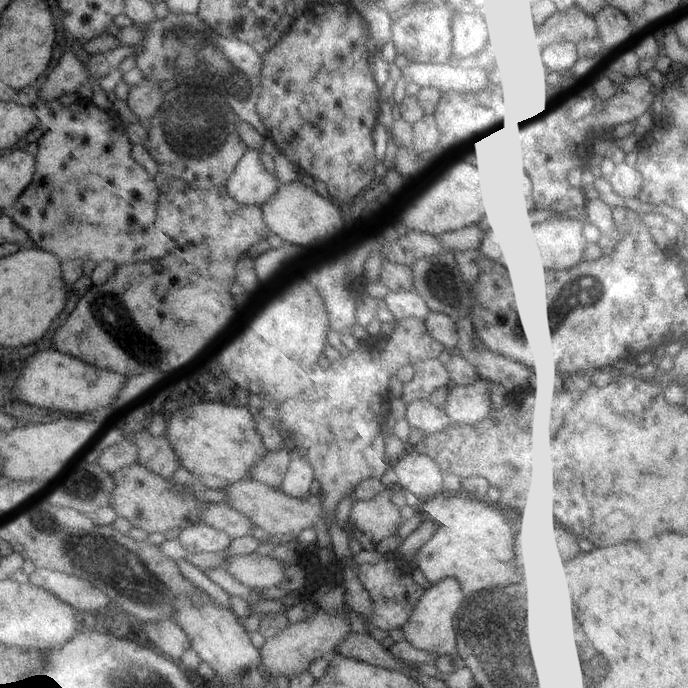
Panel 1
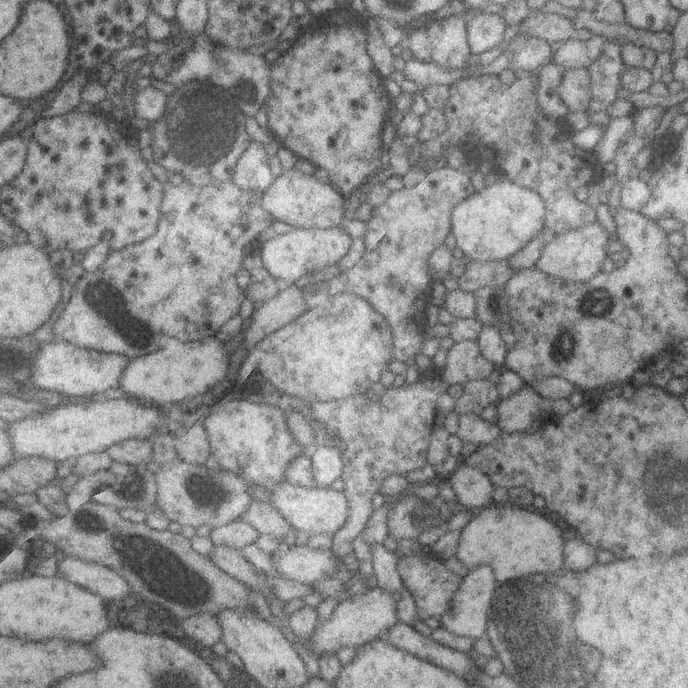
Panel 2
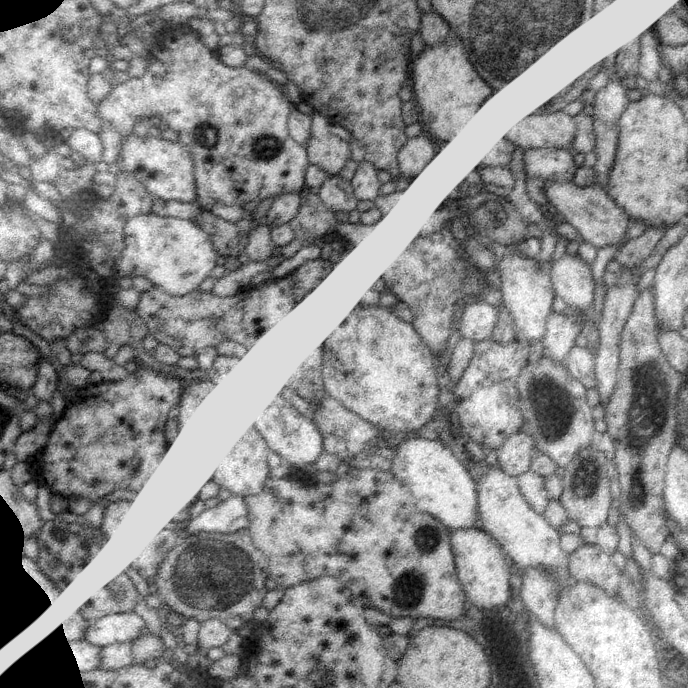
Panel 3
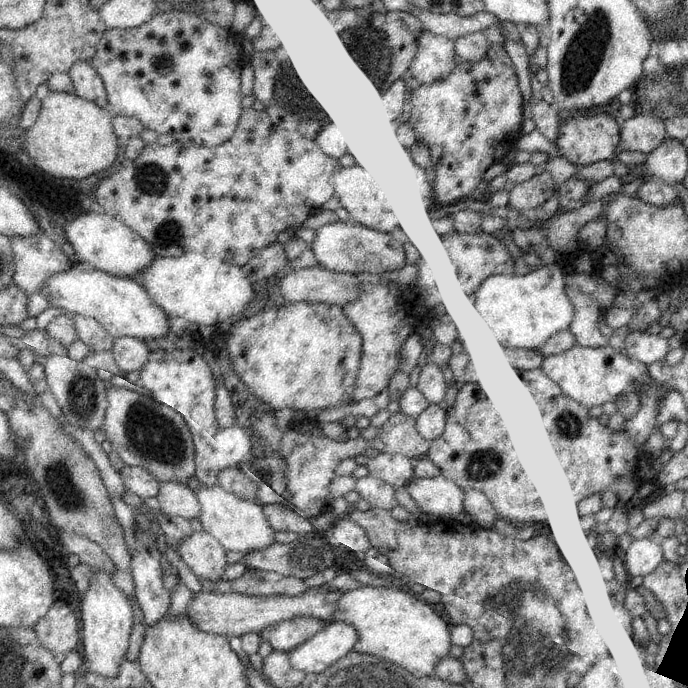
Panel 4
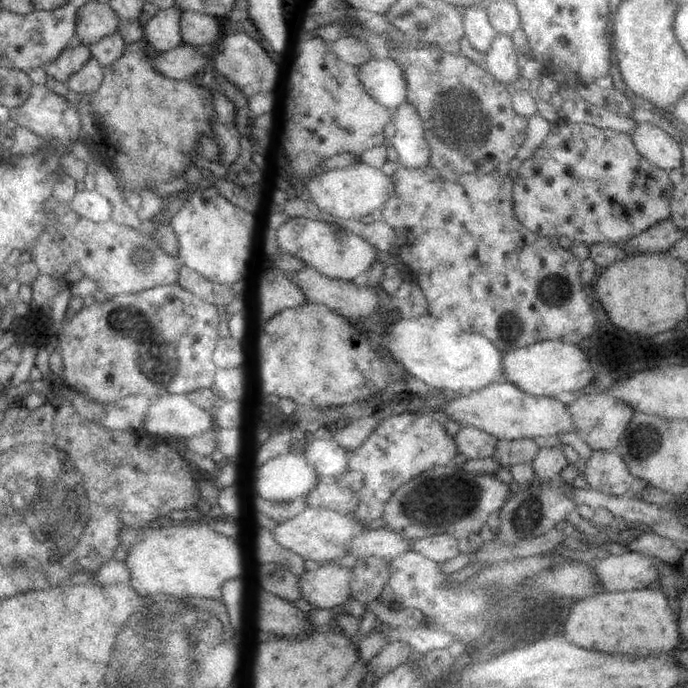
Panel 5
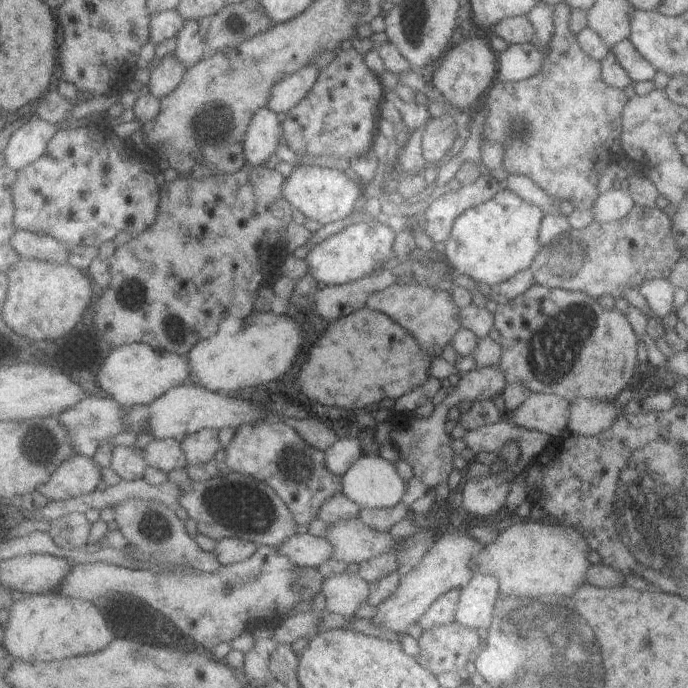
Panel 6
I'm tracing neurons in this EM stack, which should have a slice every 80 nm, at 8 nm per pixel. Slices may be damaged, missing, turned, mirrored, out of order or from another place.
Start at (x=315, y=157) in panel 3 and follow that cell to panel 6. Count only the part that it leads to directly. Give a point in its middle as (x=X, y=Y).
(x=542, y=413)

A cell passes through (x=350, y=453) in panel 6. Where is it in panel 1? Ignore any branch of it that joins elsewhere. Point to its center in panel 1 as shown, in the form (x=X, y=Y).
(x=301, y=477)

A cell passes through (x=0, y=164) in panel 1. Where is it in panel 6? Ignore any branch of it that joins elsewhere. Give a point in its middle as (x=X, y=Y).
(x=28, y=144)

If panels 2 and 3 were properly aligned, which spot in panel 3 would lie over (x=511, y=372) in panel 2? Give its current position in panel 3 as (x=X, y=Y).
(x=304, y=182)

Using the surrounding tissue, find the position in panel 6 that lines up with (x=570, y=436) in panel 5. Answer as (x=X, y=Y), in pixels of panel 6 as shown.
(x=105, y=437)

